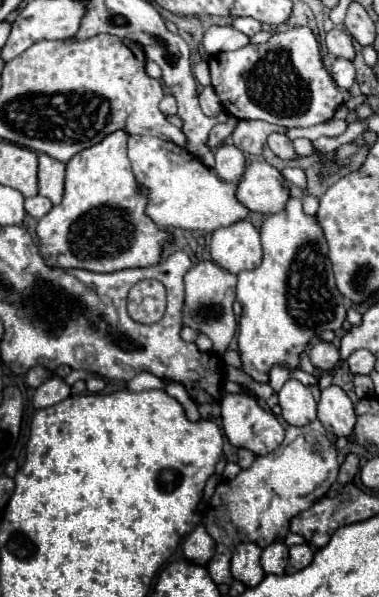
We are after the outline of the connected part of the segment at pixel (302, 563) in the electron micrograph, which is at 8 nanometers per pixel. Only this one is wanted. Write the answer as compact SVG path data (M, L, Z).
M292 545L292 547L290 547L288 571L290 571L290 573L296 573L296 571L304 569L306 565L310 565L312 557L314 557L312 547L308 547L308 545Z

